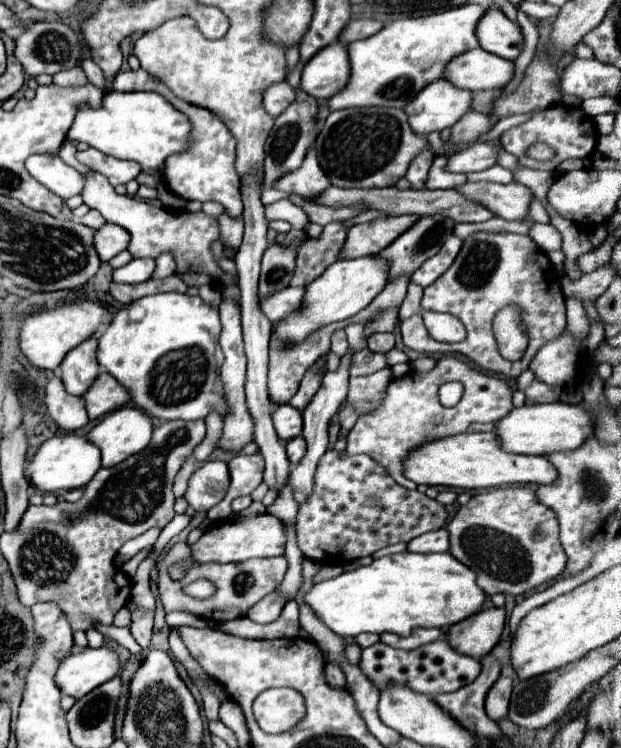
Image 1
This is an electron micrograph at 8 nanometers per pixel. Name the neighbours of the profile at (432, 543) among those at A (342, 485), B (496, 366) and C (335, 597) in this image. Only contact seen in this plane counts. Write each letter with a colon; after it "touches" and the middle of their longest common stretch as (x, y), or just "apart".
A: touches (425, 533)
B: apart
C: touches (426, 553)

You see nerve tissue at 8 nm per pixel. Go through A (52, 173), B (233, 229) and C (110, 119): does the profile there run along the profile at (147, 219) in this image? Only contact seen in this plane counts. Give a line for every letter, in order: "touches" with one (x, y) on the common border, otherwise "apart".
A: touches (84, 185)
B: touches (219, 229)
C: touches (174, 209)

